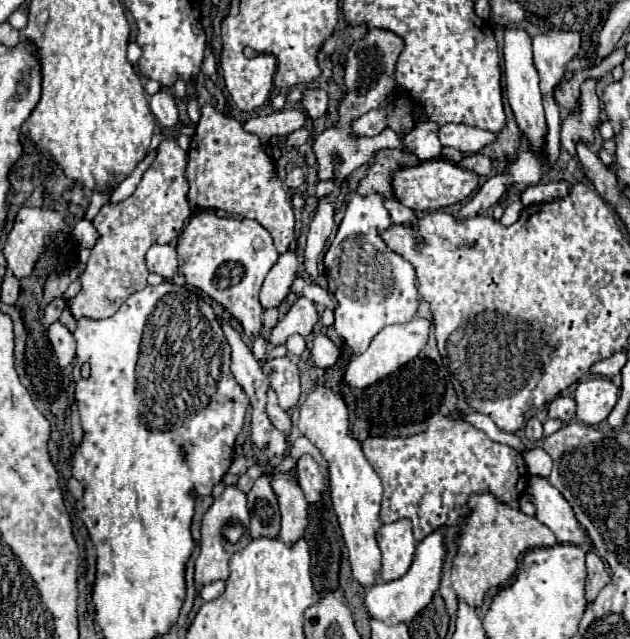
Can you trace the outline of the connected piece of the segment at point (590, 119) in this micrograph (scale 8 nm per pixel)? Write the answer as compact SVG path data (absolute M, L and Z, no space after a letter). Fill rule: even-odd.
M585 80L581 86L579 110L569 114L561 126L561 144L563 148L575 156L575 142L593 142L593 130L599 124L599 98L597 98L597 82Z

